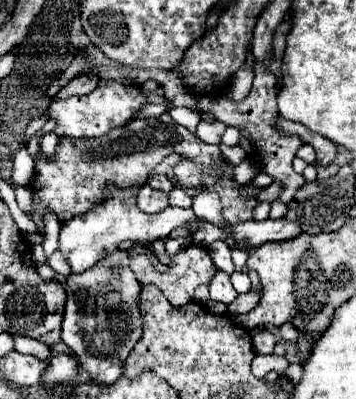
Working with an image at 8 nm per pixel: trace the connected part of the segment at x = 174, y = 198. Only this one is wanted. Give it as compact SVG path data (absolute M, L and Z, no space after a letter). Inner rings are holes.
M174 188L174 190L170 192L168 204L170 204L170 206L180 206L180 208L190 208L190 206L192 206L192 198L190 198L184 190Z

